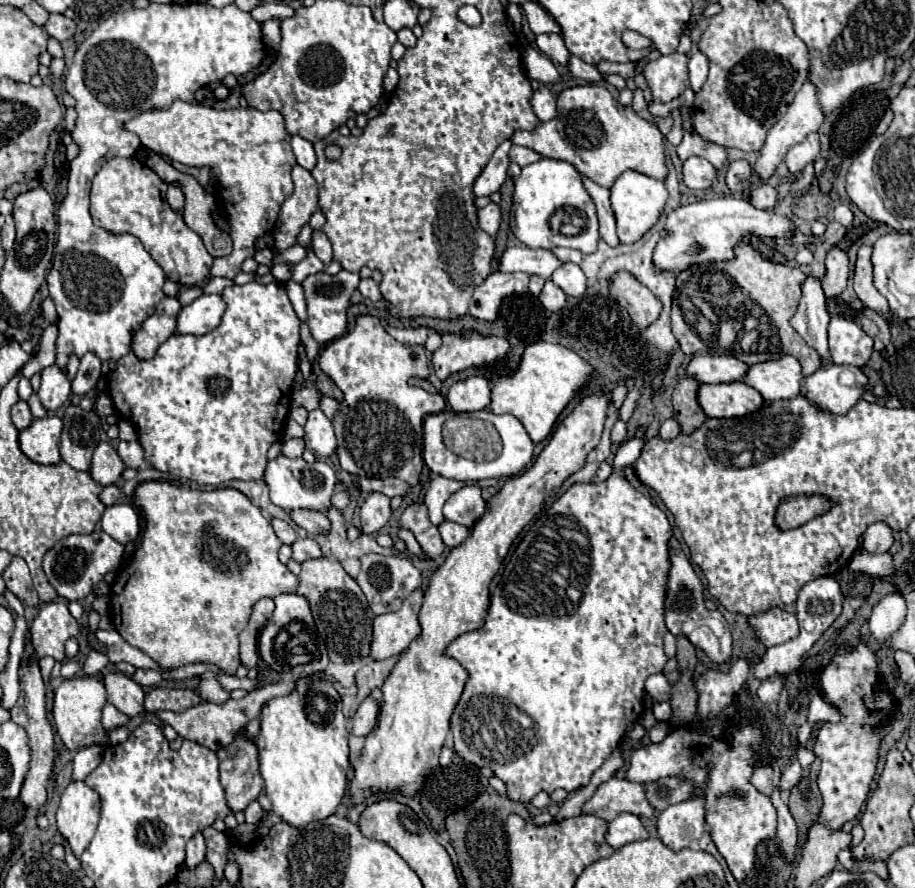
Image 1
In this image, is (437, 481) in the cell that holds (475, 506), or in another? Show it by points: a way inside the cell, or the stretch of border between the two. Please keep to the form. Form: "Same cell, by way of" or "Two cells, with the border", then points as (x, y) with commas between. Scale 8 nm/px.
Two cells, with the border (445, 521), (443, 515), (444, 504), (448, 501), (448, 498), (452, 494), (454, 494), (454, 492), (461, 490), (465, 485)

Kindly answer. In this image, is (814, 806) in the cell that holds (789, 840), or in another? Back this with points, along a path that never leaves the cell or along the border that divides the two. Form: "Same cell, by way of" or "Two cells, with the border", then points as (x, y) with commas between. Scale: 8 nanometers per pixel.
Two cells, with the border (786, 800), (789, 806), (789, 812), (791, 813), (791, 816), (793, 816), (797, 824), (798, 850), (800, 852)

